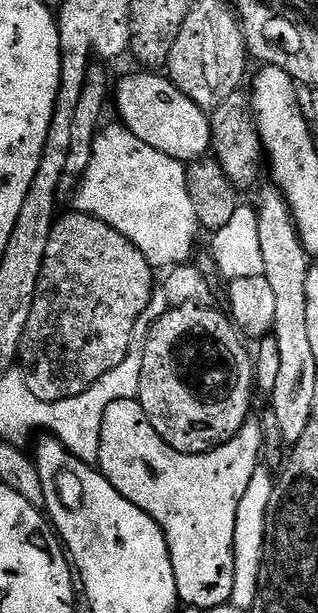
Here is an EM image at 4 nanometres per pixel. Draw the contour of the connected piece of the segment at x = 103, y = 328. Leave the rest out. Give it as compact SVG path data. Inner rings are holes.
M69 212L65 218L64 215L57 217L55 224L52 225L50 240L46 244L46 256L34 296L34 308L30 312L30 320L26 320L26 328L20 341L18 355L24 379L34 397L43 402L61 402L67 398L77 398L82 396L82 392L89 390L99 378L106 376L106 372L110 372L114 368L118 368L118 364L122 364L122 360L128 355L128 350L134 345L132 333L136 330L136 321L141 321L144 318L144 310L152 303L154 293L152 274L154 274L154 267L148 263L146 256L142 256L142 252L138 252L138 248L134 248L134 244L130 244L130 240L126 240L126 236L122 236L102 220L92 218L89 214L75 212Z

